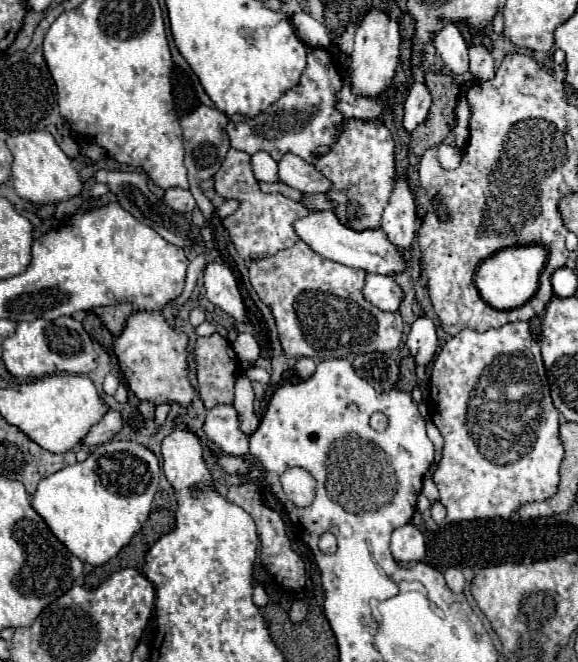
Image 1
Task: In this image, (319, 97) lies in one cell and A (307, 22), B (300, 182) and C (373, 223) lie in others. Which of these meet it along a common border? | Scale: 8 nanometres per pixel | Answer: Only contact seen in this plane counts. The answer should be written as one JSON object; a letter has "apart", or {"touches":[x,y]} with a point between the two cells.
{"A":{"touches":[318,47]},"B":{"touches":[298,157]},"C":{"touches":[328,150]}}

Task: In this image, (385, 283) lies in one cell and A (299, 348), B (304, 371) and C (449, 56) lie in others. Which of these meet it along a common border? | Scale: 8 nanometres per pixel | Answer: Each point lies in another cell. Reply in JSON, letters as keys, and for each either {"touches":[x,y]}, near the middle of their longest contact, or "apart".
{"A":{"touches":[370,302]},"B":"apart","C":"apart"}

